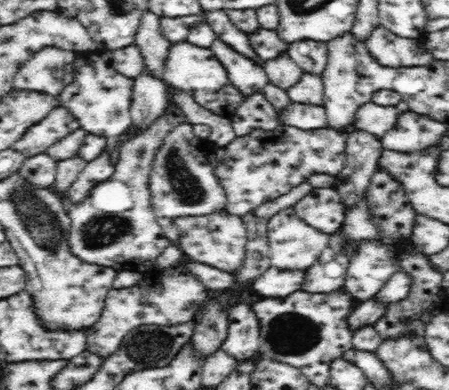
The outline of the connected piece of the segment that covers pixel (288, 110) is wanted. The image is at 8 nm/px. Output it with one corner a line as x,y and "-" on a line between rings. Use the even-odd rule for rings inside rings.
290,102
277,115
284,125
302,130
317,130
328,127
328,118
323,106

